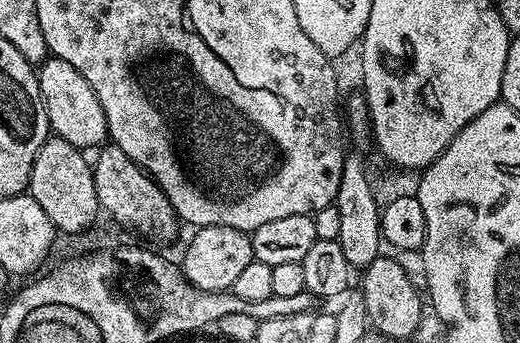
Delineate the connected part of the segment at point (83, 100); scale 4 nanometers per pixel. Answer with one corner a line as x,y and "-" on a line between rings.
53,56
47,57
37,67
36,73
51,131
83,152
101,147
108,138
108,120
104,116
104,108
100,108
100,100
96,100
96,92
92,92
92,84
88,84
88,80
68,64
68,60

